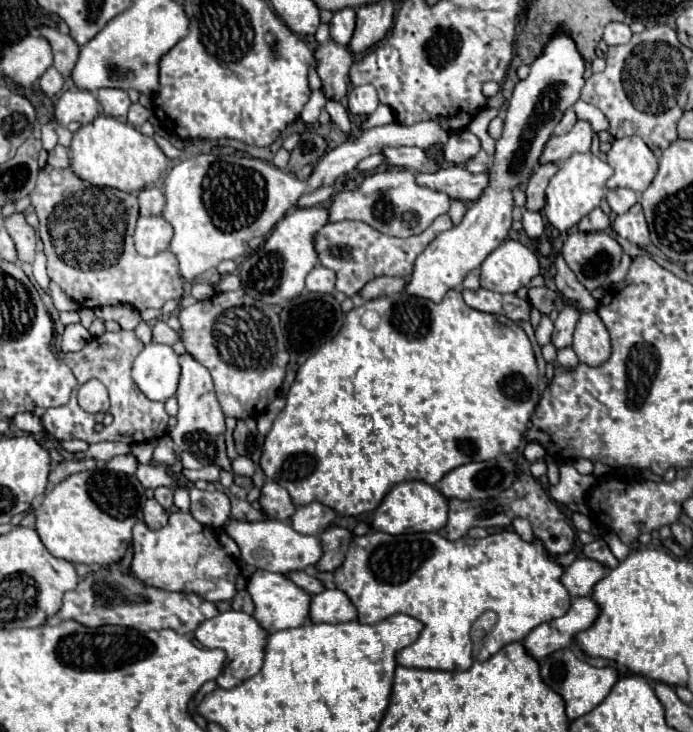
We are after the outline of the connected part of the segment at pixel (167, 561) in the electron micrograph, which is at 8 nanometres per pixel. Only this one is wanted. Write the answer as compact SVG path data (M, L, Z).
M174 511L168 517L168 523L152 531L144 523L134 525L134 555L130 563L130 575L142 581L148 587L164 589L164 591L186 591L186 585L196 579L208 579L216 585L216 589L204 595L206 601L232 601L236 595L236 575L240 573L238 563L224 553L212 529L200 525L190 513Z

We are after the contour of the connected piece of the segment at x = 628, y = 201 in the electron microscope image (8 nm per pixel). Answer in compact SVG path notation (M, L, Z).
M608 189L606 199L610 209L620 215L620 213L626 213L638 201L638 195L632 189Z

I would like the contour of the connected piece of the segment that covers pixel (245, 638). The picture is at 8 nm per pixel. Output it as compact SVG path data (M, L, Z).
M226 611L220 613L214 619L208 619L204 623L200 623L194 631L194 637L206 647L206 649L222 649L226 653L226 661L224 661L224 669L218 677L218 687L224 689L232 689L238 683L246 681L248 677L254 677L260 669L262 669L262 661L264 661L264 641L266 641L266 631L262 629L262 625L248 613L242 611Z

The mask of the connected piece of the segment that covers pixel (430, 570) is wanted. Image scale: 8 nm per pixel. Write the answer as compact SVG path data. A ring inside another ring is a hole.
M370 531L362 537L352 537L344 563L334 571L334 583L336 589L344 591L354 603L360 623L374 625L386 617L404 613L424 625L420 637L396 653L398 665L416 669L466 671L472 663L486 661L504 645L522 641L534 627L558 619L570 609L572 599L568 597L564 585L560 585L560 573L564 573L564 569L548 559L548 551L540 545L540 541L526 543L514 531L492 533L486 539L462 537L458 541L448 541L438 533L388 535L382 531ZM484 611L494 611L498 621L482 639L480 649L474 649L470 627Z

